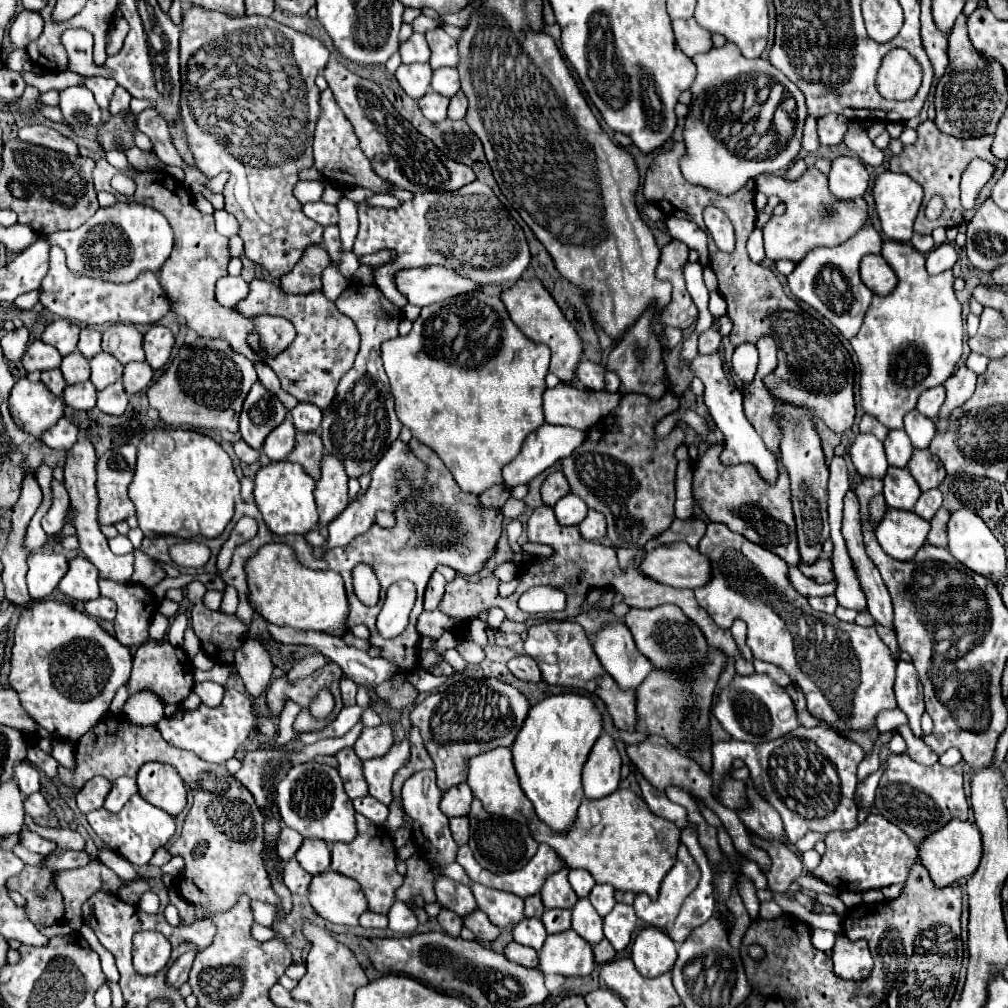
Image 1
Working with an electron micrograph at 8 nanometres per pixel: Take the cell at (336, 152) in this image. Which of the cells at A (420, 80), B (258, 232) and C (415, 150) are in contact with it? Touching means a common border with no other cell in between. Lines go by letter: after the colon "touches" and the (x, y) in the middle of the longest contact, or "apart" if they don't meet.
A: apart
B: touches (315, 128)
C: touches (359, 140)

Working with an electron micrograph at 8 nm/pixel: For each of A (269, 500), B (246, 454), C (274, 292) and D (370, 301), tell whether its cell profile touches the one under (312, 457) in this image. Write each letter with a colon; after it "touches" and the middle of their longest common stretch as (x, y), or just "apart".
A: touches (302, 468)
B: apart
C: apart
D: touches (322, 443)

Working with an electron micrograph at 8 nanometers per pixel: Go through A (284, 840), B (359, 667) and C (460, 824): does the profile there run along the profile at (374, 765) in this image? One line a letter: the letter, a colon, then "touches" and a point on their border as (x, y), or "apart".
A: apart
B: apart
C: apart

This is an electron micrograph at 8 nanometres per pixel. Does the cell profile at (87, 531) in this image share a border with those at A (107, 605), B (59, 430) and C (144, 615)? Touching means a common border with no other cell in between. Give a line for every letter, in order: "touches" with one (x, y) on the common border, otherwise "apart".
A: apart
B: touches (72, 445)
C: touches (114, 581)

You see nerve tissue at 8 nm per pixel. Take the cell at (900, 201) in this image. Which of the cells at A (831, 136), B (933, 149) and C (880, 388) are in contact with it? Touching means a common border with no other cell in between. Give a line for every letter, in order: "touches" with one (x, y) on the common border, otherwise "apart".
A: apart
B: touches (922, 193)
C: touches (896, 241)

